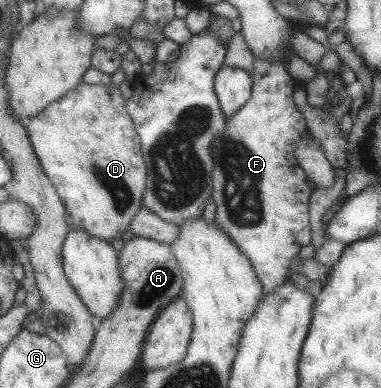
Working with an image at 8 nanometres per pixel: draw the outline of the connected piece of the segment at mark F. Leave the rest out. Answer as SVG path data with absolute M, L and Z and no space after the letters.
M256 58L254 60L255 76L253 77L251 98L242 106L233 116L227 116L228 126L221 134L215 137L212 142L211 154L214 160L214 169L212 172L213 194L212 198L216 204L216 214L214 222L216 222L228 235L233 239L233 243L237 244L239 251L249 258L253 263L253 269L257 274L257 279L263 283L263 293L273 293L277 287L283 285L289 278L291 271L291 262L299 255L301 248L307 247L311 243L311 224L310 217L310 196L313 188L307 184L306 172L301 168L296 155L296 144L302 139L302 135L306 132L308 126L304 114L298 109L296 97L300 93L297 80L289 75L288 69L283 60L272 60L271 62L265 58Z

